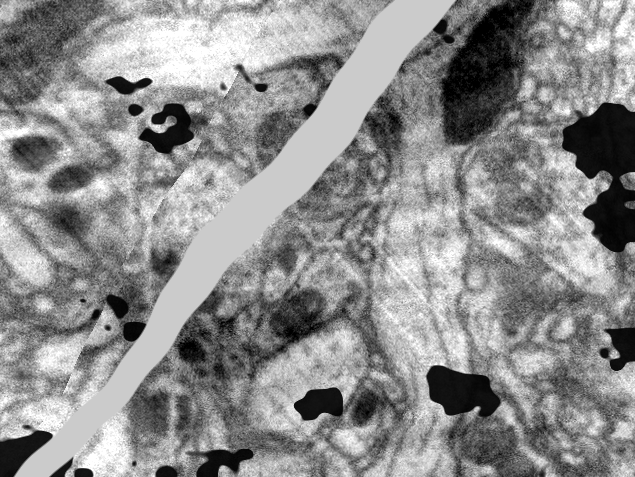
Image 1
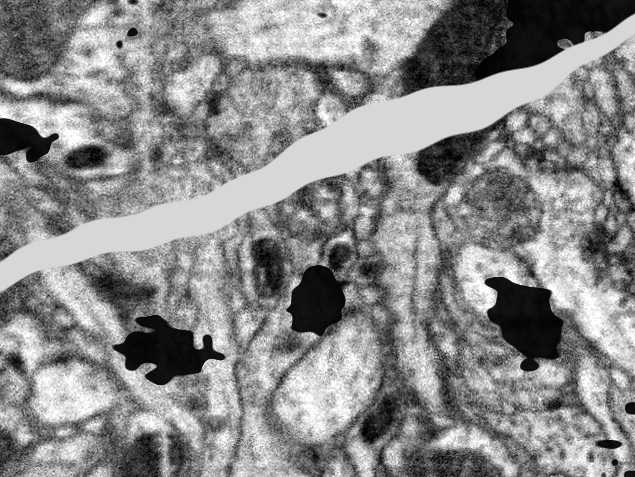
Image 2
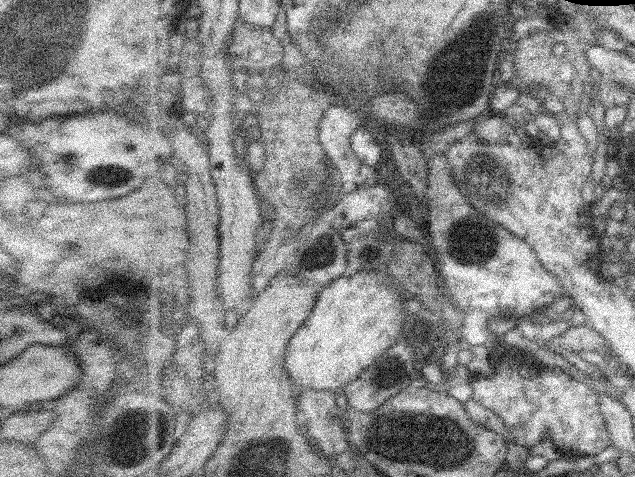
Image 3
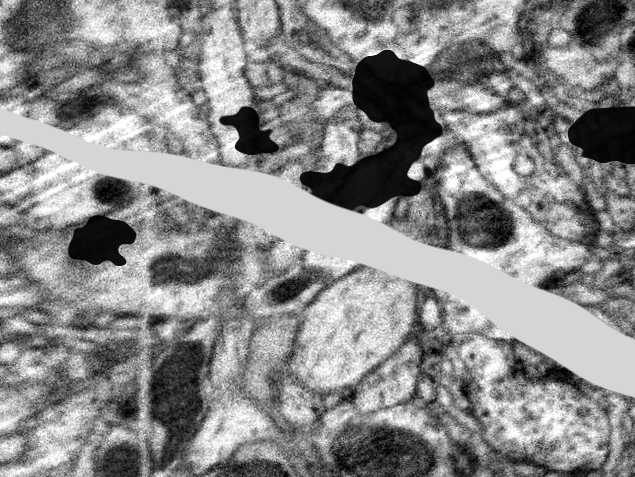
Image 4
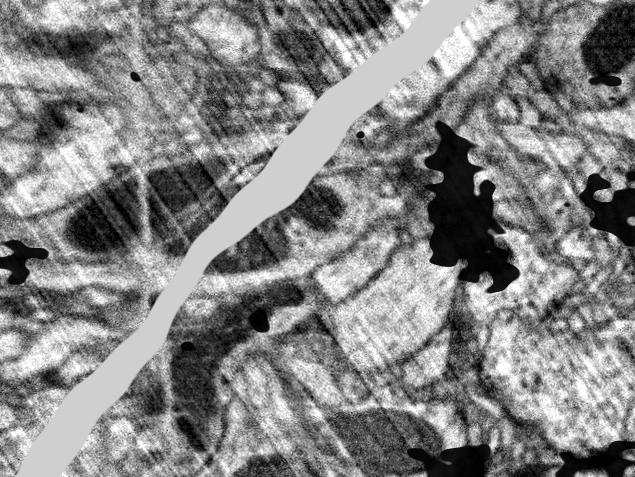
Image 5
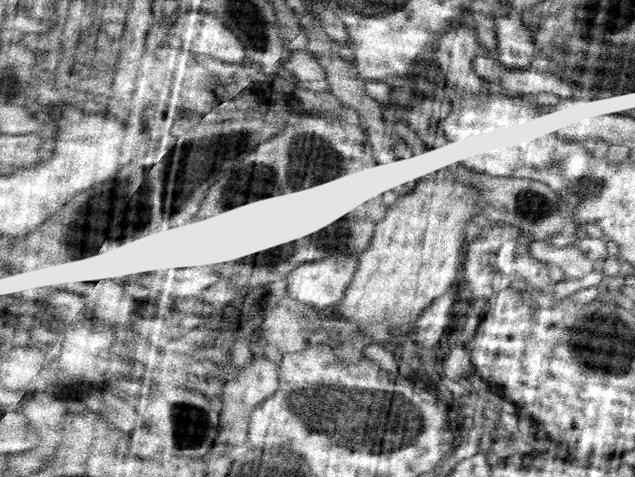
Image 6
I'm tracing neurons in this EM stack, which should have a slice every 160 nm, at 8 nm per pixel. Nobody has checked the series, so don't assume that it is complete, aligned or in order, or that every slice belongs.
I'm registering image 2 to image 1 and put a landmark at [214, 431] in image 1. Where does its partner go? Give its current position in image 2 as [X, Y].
[206, 464]

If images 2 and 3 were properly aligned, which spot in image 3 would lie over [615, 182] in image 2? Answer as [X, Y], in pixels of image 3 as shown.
[605, 155]

